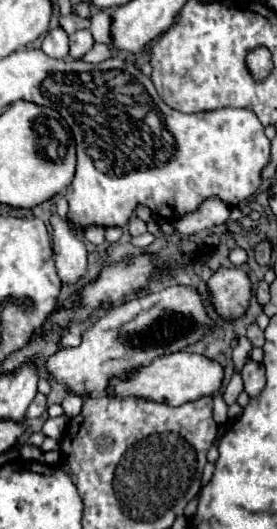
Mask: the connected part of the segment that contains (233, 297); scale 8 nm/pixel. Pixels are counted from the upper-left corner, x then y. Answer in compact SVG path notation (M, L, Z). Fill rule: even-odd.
M220 268L208 282L218 314L228 320L242 316L250 304L252 286L248 276L238 268Z

